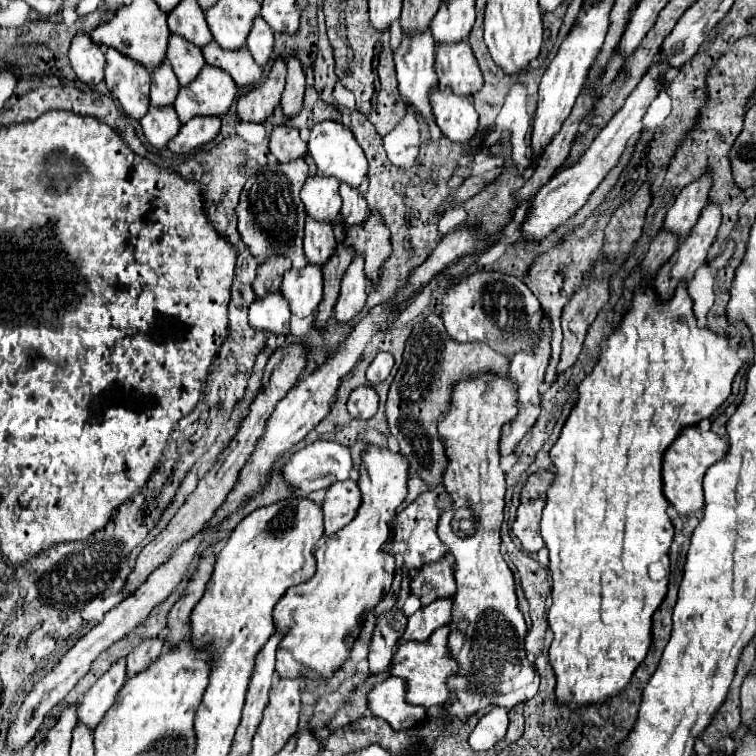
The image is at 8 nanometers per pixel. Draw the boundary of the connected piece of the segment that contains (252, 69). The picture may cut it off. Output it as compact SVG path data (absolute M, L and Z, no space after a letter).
M211 40L201 48L201 52L207 64L229 72L239 88L251 88L261 80L261 68L255 64L247 48L225 50L215 40Z

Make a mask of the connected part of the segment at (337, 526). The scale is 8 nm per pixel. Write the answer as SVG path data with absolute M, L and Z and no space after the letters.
M345 480L329 486L323 502L325 534L335 534L337 530L341 530L341 526L353 520L353 514L357 512L359 504L361 504L361 492L357 490L355 480Z

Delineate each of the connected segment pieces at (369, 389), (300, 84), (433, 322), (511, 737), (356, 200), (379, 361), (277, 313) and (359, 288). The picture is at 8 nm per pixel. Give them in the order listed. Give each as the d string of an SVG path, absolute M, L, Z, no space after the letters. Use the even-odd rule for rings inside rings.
M357 386L347 402L347 410L353 418L371 418L377 412L377 404L379 404L379 396L373 390L373 386Z
M297 54L287 58L287 84L281 96L281 110L285 116L299 114L305 94L305 72Z
M429 314L425 320L413 326L413 332L405 344L403 362L395 374L385 404L389 430L397 438L401 454L409 458L411 474L419 474L429 486L443 476L447 458L437 434L437 416L449 408L453 384L471 372L491 370L505 374L507 368L507 358L483 342L453 342L437 314Z
M517 704L511 712L509 712L509 730L505 734L505 744L513 744L521 734L523 734L523 704Z
M343 182L341 184L341 198L343 198L341 216L343 216L345 226L361 224L369 216L367 200L365 200L365 196L363 196L363 192L359 188L353 188L353 186Z
M379 352L367 368L367 380L371 384L379 384L389 376L391 368L393 368L393 356L389 352Z
M281 292L255 298L249 304L249 322L255 326L255 330L267 330L285 336L289 332L289 318L289 304Z
M355 256L341 280L341 292L335 304L335 318L345 322L355 318L367 298L367 278L363 272L363 256Z

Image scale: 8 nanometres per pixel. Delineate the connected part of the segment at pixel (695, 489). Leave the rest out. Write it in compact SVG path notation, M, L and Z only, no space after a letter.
M689 426L673 440L663 454L663 494L679 514L691 514L703 510L703 476L711 464L725 456L727 442L717 434L703 432L699 426Z

